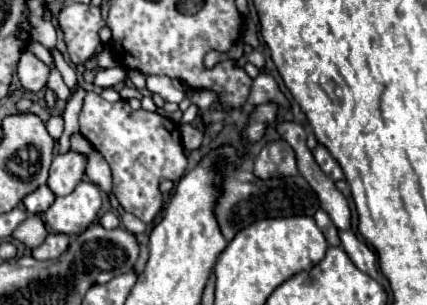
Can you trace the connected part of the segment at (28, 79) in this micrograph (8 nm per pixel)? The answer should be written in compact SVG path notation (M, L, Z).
M30 51L22 53L20 63L18 63L18 77L20 77L24 89L38 93L46 85L48 73L50 73L50 65L36 59Z

